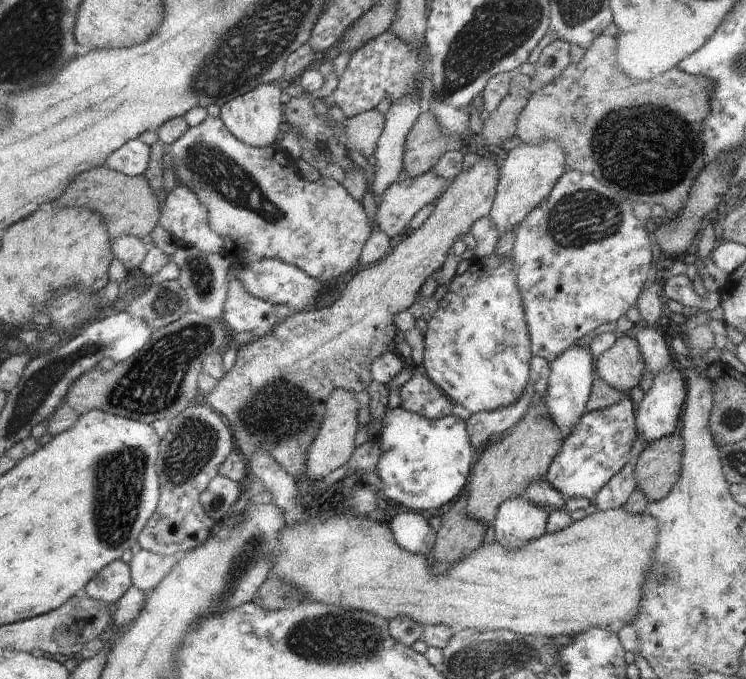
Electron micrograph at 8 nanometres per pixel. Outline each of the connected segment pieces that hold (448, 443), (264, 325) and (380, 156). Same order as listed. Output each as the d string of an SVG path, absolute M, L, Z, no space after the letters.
M402 405L396 409L388 408L380 435L375 439L382 448L378 474L383 480L383 497L390 503L396 502L419 511L442 508L464 494L470 476L473 476L478 454L467 422L456 415L432 420L410 412Z
M234 279L224 321L232 332L253 332L255 338L260 338L269 335L282 319L278 318L274 303L258 298L248 290L244 281Z
M411 96L405 98L399 103L392 104L392 107L387 112L387 125L380 139L379 148L377 150L377 164L376 178L372 185L372 191L375 194L376 202L381 203L384 193L392 186L395 182L402 181L405 174L405 156L406 156L406 145L408 135L414 128L414 125L418 122L421 117L422 110L420 110L420 99L422 97Z

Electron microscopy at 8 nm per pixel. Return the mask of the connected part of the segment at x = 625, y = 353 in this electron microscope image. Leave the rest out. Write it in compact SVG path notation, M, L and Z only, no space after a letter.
M628 333L618 335L614 346L597 359L596 375L624 394L639 386L646 370L638 343Z

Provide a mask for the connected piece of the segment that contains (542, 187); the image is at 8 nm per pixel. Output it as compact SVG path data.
M550 140L544 145L539 145L538 147L526 143L522 143L522 145L517 148L510 145L508 157L501 168L501 181L499 184L497 199L493 211L489 216L495 224L499 236L504 236L504 234L508 234L510 230L514 230L517 227L519 228L519 226L531 216L532 211L536 210L538 206L542 205L543 202L547 200L551 190L555 188L556 184L558 184L559 178L567 171L566 154L557 140Z

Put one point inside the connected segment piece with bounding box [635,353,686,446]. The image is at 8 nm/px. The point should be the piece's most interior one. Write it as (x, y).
(656, 416)

